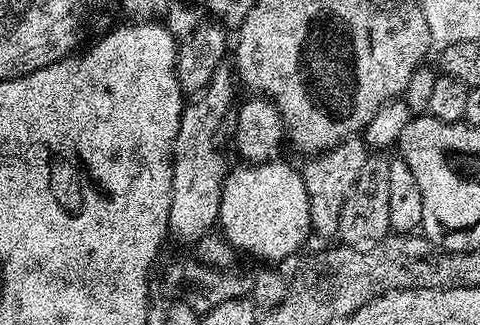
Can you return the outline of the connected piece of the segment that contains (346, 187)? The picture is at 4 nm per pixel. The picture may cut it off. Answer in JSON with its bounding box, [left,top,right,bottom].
[301,137,368,240]

